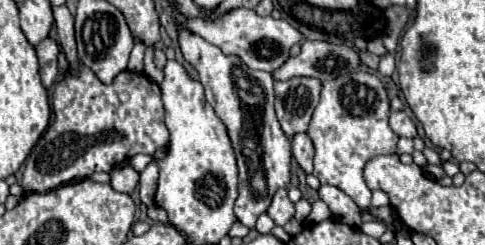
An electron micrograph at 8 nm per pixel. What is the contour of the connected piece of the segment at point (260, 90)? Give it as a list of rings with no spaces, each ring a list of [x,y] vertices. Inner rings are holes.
[[[179,28],[179,44],[185,60],[199,72],[207,102],[227,128],[239,166],[239,198],[235,202],[235,216],[243,226],[253,228],[257,218],[269,208],[273,192],[289,184],[291,170],[291,142],[281,132],[273,110],[273,76],[269,72],[245,68],[237,56],[225,56],[217,46],[197,40],[197,36],[185,32],[185,28]]]

